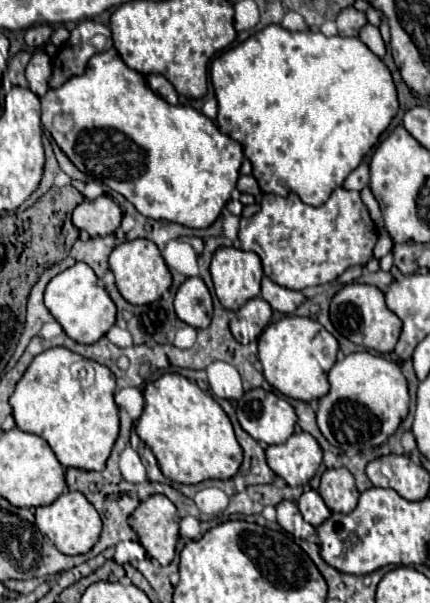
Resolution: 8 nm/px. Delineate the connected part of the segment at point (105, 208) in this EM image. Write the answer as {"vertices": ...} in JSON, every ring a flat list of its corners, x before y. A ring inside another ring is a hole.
{"vertices":[[101,196,93,202,85,200,73,212,73,224,91,236,113,234,121,226,121,218,121,208,109,196]]}

